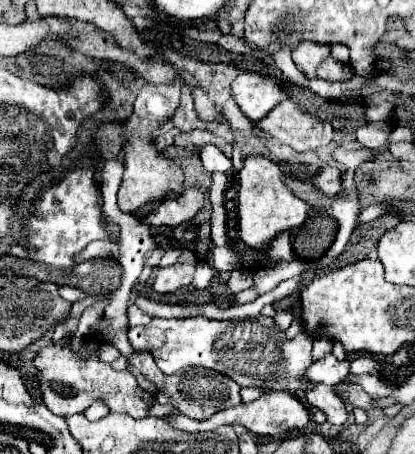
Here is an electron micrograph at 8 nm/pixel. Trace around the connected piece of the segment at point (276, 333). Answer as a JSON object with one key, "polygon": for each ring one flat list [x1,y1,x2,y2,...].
{"polygon":[[186,317,186,319,152,319,144,327,130,327,128,331,128,341,132,343,134,351,148,351,152,353,158,369,166,375,172,375,184,367,200,365,224,375,230,375,240,387,256,387,260,391,290,391,294,397,302,399,306,403,306,409,310,411,314,423,322,425,326,421,326,415,322,409,314,407,306,399,306,391,312,387,310,381,306,379,306,369,312,365,312,337,306,333,298,333,294,339,288,339,284,331,280,331,274,325,272,317,250,317,246,319,236,319,236,321,216,321,216,319,206,319,206,317]]}

